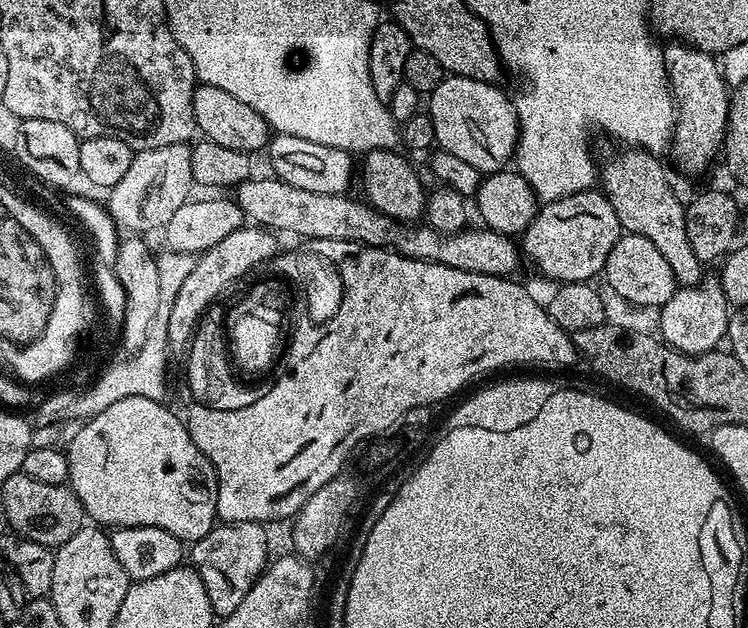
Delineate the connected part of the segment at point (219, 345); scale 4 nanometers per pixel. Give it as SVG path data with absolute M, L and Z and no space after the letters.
M223 303L212 304L197 321L187 354L186 378L197 404L209 405L216 410L238 410L258 402L265 394L266 386L244 386L238 382L230 368L226 343L226 308Z

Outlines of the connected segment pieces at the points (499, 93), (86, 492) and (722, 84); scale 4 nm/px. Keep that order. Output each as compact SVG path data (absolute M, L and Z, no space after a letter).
M445 75L444 81L426 96L426 111L434 122L436 144L457 158L463 158L482 174L498 172L516 155L520 123L515 103L496 84L465 76Z
M122 398L122 402L106 406L102 414L83 421L66 445L68 484L82 502L85 517L97 525L112 530L150 526L174 534L181 542L195 542L206 538L218 520L216 468L194 446L187 423L166 405L150 398Z
M668 42L663 45L664 59L668 66L668 84L672 88L672 97L676 99L676 129L672 132L670 141L670 153L672 152L672 160L676 163L676 168L680 172L685 172L688 176L700 176L712 164L712 159L717 159L718 153L721 151L724 142L724 133L728 131L728 102L730 99L730 85L724 79L724 73L721 65L718 63L717 57L710 52L704 52L701 48L695 48L693 44L683 42Z

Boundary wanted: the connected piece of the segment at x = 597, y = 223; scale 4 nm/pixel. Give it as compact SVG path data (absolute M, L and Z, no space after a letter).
M600 190L575 192L566 198L539 205L530 226L522 234L522 252L544 276L560 284L599 277L610 250L620 241L622 229L614 206Z

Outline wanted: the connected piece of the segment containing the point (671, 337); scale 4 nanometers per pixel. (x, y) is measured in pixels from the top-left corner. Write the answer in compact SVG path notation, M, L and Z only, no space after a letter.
M704 278L698 284L677 287L675 294L660 305L658 315L660 340L687 356L697 357L704 352L719 349L728 335L730 305L719 279L716 278Z

